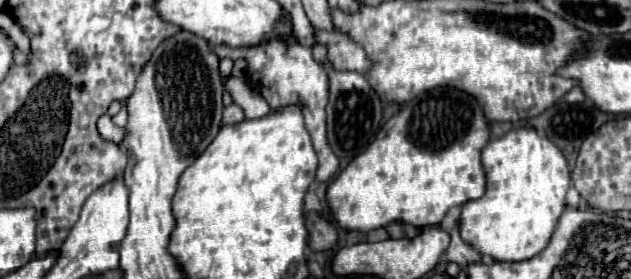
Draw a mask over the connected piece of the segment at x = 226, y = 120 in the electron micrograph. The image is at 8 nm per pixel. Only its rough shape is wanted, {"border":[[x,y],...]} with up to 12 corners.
{"border":[[237,104],[223,110],[223,126],[243,120],[243,110]]}

